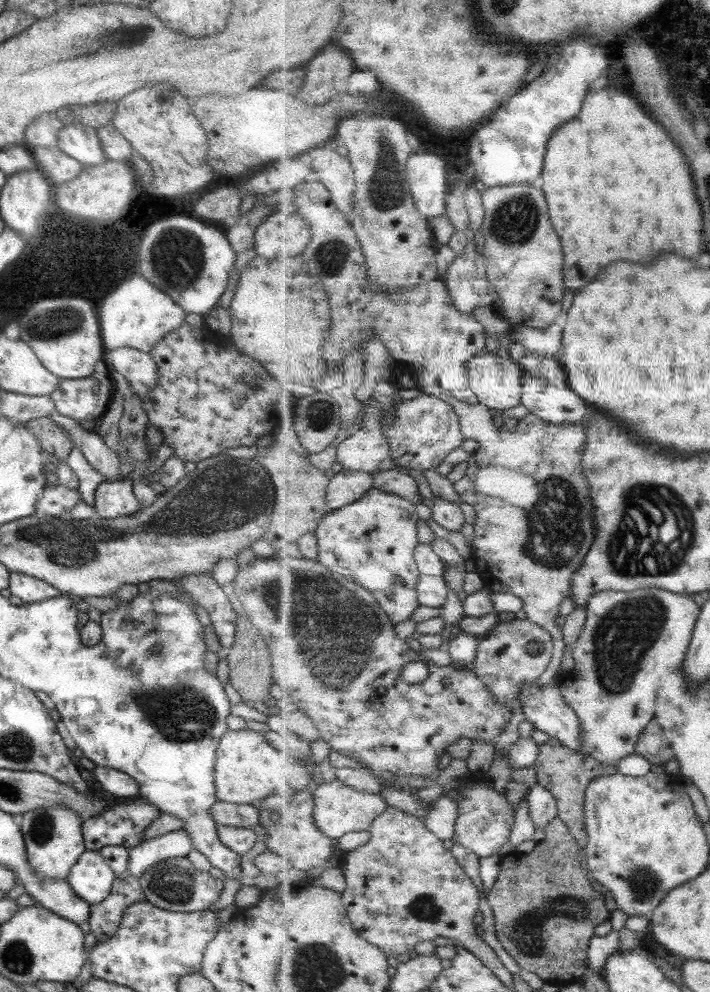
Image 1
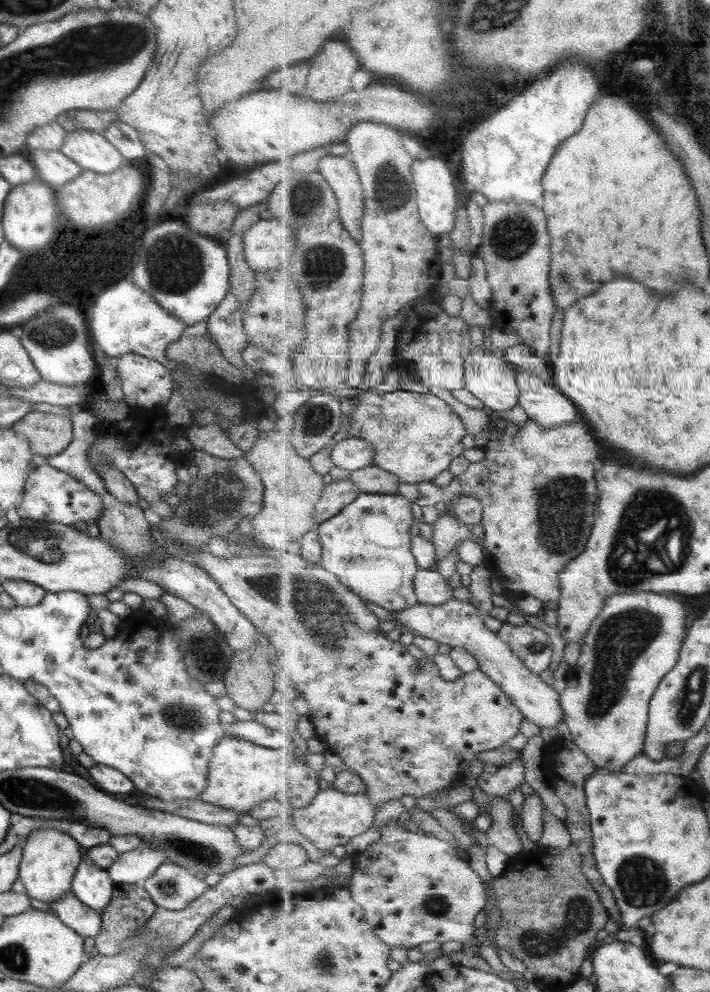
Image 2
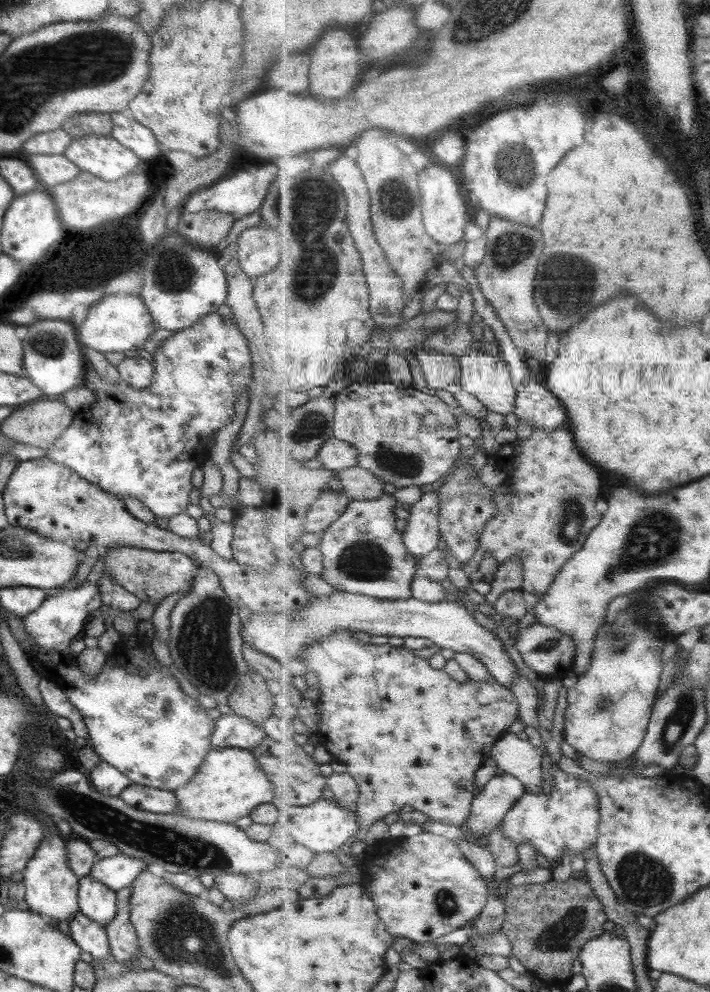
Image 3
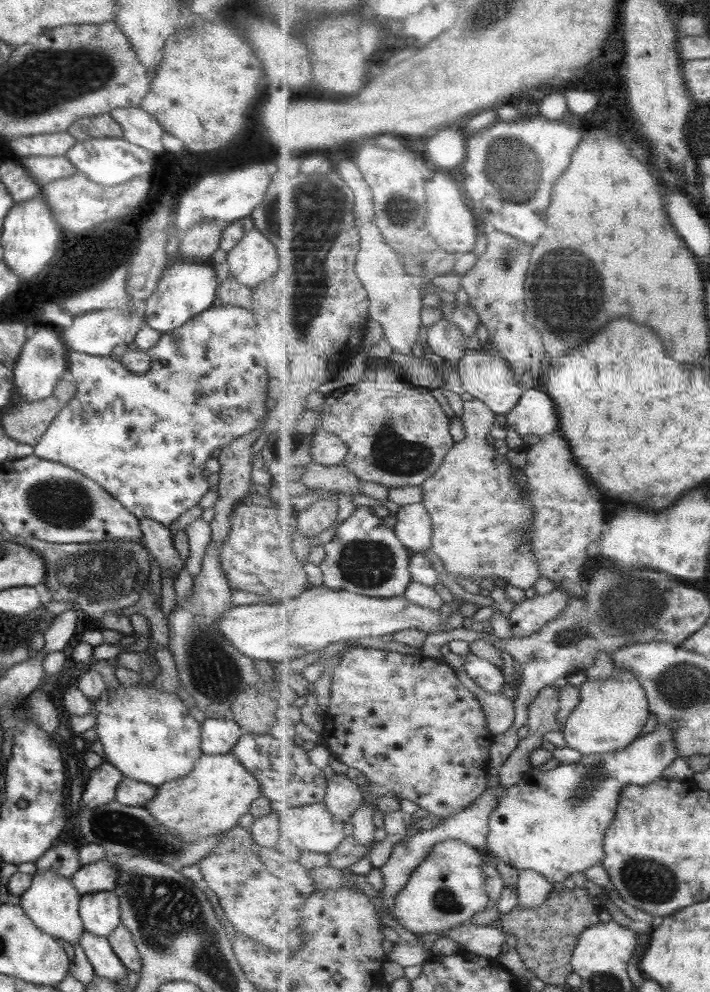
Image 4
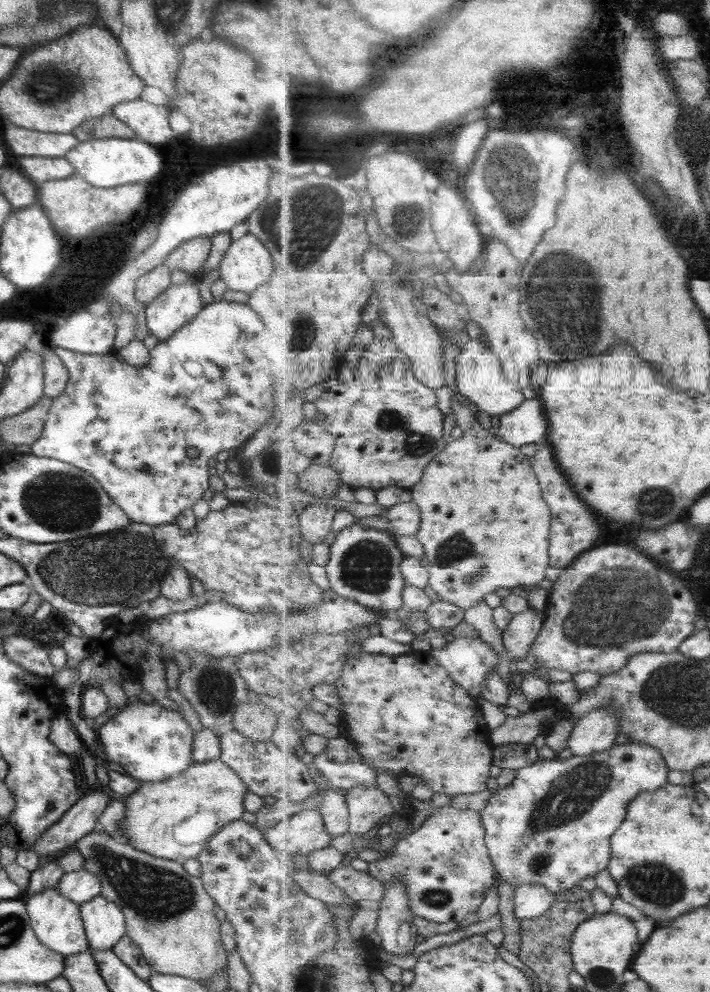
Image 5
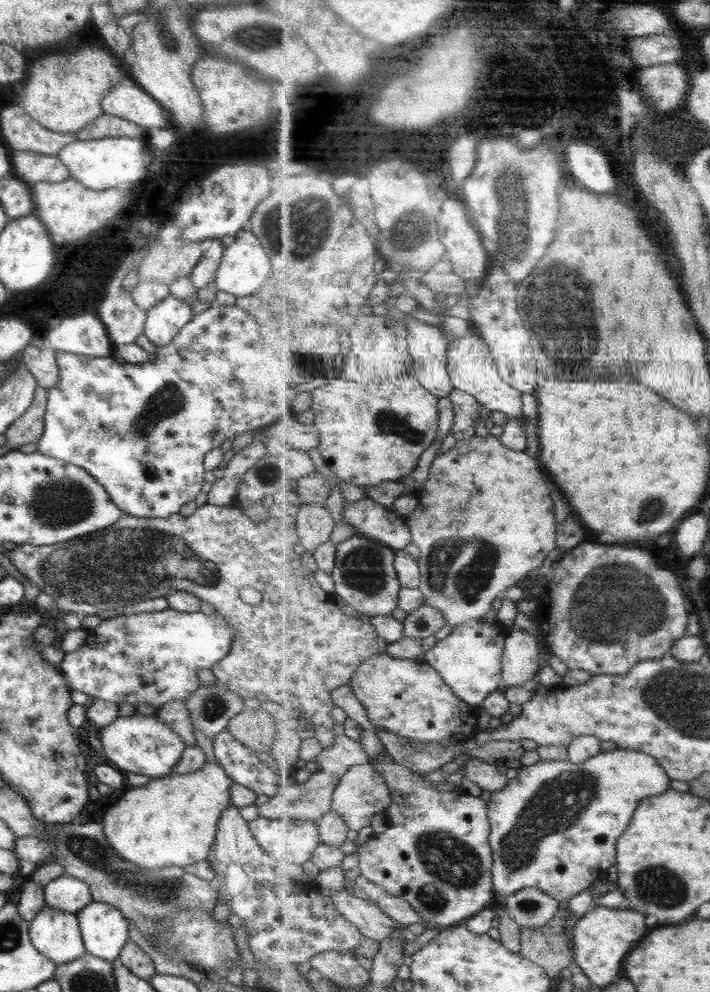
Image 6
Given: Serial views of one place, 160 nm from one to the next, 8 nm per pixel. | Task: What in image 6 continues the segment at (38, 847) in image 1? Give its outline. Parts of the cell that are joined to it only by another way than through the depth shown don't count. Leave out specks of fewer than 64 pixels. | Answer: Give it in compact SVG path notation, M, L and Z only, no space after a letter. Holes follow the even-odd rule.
M43 906L28 922L30 943L55 967L86 953L74 914Z

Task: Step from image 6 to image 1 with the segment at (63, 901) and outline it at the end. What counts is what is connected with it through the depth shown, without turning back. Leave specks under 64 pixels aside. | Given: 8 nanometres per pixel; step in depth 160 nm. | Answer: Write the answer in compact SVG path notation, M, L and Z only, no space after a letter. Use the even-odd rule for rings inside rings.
M181 829L144 840L126 850L129 858L125 874L138 879L145 870L151 868L151 865L167 859L186 857L191 850L191 839Z

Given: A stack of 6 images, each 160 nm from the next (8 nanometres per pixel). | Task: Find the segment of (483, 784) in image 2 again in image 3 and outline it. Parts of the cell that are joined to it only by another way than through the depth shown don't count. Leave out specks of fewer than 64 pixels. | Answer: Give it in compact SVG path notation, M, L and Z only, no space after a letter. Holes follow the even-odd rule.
M504 772L494 776L479 790L472 805L470 822L463 826L465 838L482 843L504 822L507 812L525 794L525 785L516 776Z

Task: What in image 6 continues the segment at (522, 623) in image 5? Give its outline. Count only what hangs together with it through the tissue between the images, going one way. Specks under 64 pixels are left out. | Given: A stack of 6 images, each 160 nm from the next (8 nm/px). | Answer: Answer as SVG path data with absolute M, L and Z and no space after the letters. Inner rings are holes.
M509 627L509 636L502 658L503 684L508 687L521 686L535 678L539 670L539 639L521 628Z

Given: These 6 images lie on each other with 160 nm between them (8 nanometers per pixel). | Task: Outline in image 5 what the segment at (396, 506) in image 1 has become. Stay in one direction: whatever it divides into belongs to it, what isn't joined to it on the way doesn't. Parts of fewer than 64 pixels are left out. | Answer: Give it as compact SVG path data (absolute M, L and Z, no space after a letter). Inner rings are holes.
M355 521L335 533L330 549L329 564L325 566L325 570L331 590L382 612L404 608L402 596L407 584L401 566L405 554L392 534L359 525Z

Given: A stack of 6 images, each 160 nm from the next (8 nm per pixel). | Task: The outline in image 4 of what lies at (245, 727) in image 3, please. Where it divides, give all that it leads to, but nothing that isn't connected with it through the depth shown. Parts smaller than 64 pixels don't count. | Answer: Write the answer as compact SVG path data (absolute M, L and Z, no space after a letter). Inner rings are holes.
M230 716L204 719L200 723L200 751L202 754L227 754L241 734L240 726Z

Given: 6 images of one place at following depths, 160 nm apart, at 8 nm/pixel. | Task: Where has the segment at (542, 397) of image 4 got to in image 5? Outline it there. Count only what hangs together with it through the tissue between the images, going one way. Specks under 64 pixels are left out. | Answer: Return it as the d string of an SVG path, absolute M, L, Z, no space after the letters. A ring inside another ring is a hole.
M539 396L527 399L519 409L500 418L498 433L503 441L520 447L525 444L544 443L547 436L549 418L544 402Z

